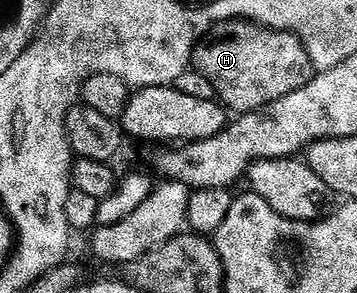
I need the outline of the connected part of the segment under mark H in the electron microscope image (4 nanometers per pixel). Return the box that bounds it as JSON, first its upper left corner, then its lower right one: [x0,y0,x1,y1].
[194,19,314,113]

